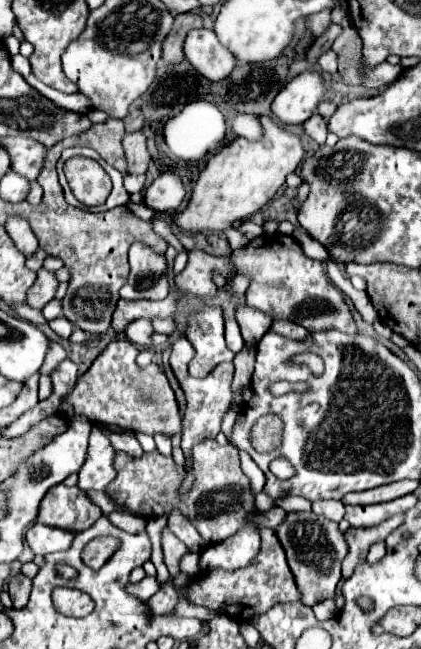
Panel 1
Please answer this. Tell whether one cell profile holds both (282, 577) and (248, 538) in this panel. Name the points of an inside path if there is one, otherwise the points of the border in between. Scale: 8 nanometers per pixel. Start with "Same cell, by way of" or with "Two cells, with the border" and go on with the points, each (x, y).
Two cells, with the border (200, 572), (211, 569), (232, 571), (249, 566), (260, 549), (259, 529)

